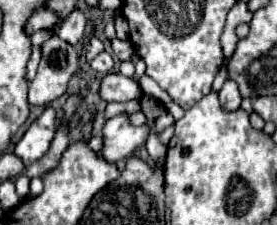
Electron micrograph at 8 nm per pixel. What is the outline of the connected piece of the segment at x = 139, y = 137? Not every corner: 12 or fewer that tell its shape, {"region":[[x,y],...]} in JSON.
{"region":[[129,113],[111,117],[103,127],[101,155],[117,163],[147,139]]}

